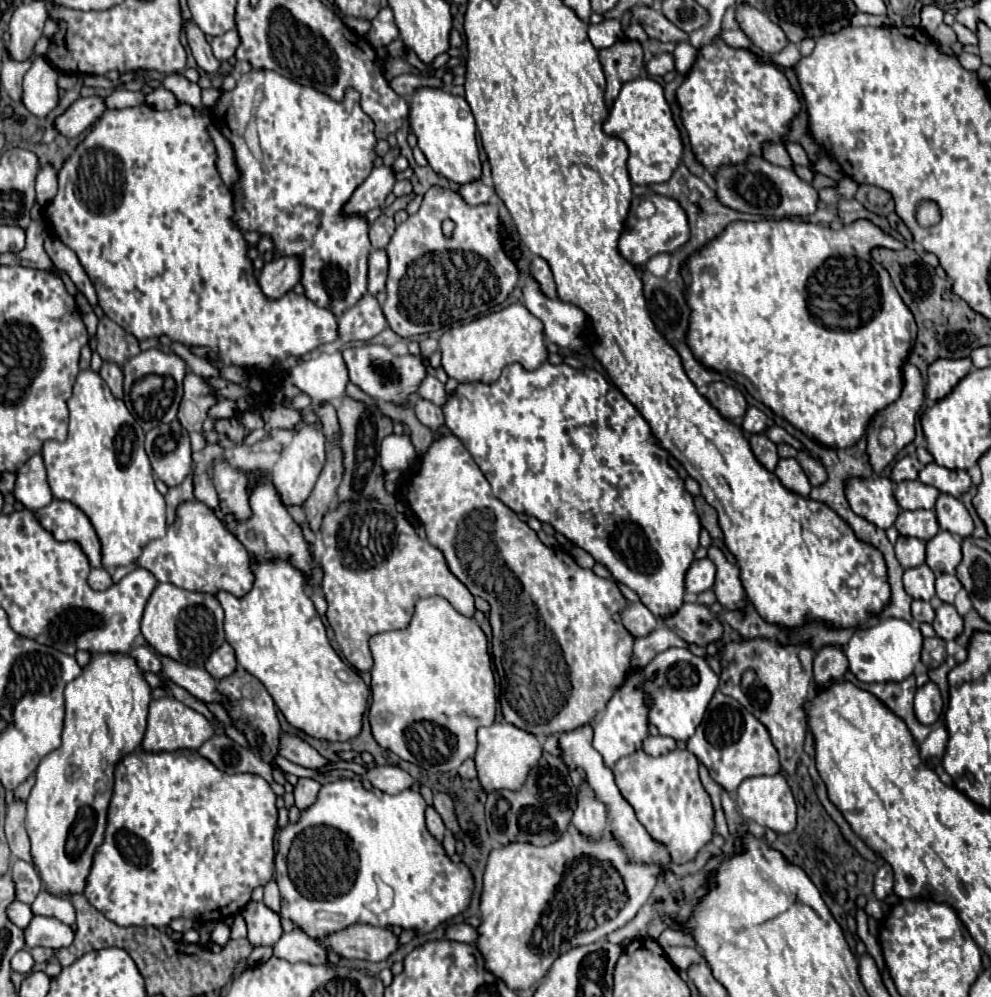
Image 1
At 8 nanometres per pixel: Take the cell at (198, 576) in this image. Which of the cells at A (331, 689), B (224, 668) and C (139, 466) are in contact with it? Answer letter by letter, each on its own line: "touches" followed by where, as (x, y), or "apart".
A: touches (248, 591)
B: apart
C: touches (149, 542)

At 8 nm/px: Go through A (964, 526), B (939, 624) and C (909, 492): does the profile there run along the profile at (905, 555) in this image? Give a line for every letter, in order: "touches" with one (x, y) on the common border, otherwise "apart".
A: apart
B: apart
C: apart

